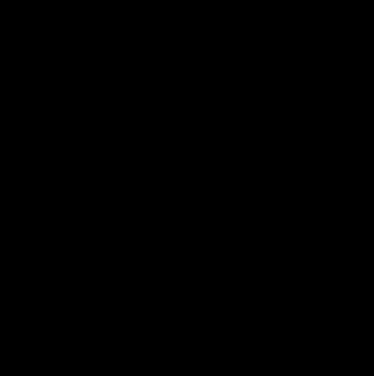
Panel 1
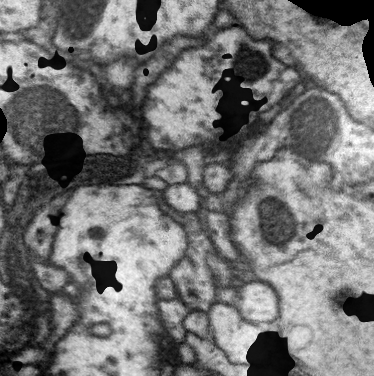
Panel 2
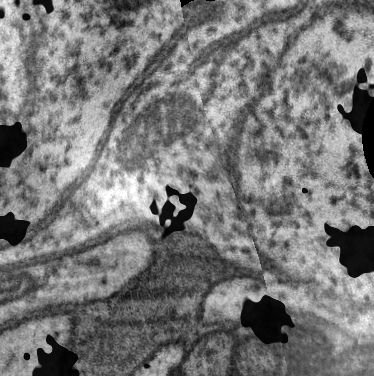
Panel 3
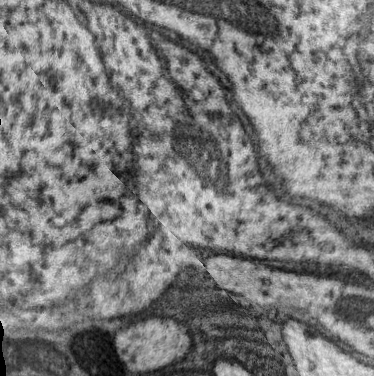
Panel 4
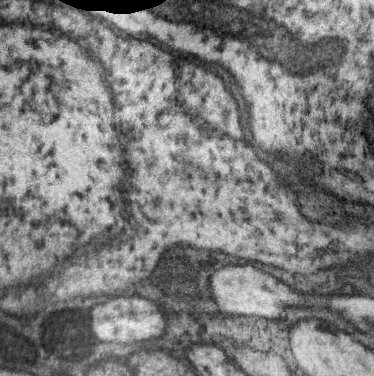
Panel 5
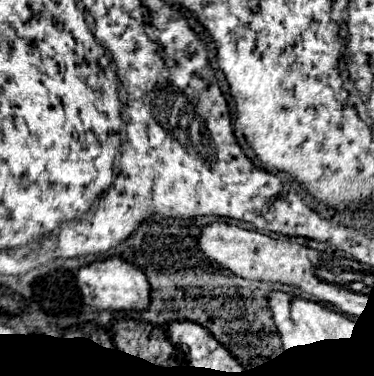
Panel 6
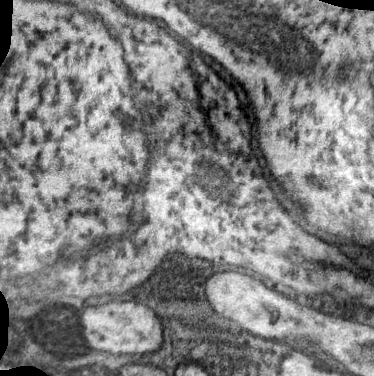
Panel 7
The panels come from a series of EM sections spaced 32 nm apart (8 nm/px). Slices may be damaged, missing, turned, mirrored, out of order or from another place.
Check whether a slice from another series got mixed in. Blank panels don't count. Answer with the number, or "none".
2

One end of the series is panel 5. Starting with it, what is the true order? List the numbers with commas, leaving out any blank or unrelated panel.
5, 7, 4, 6, 3

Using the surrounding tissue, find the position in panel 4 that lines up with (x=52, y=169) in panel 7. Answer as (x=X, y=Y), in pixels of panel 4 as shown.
(x=58, y=194)

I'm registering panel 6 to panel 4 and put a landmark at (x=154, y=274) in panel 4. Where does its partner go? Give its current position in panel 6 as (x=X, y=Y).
(x=116, y=215)

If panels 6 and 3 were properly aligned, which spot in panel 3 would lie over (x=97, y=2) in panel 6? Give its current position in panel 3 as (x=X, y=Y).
(x=260, y=64)

